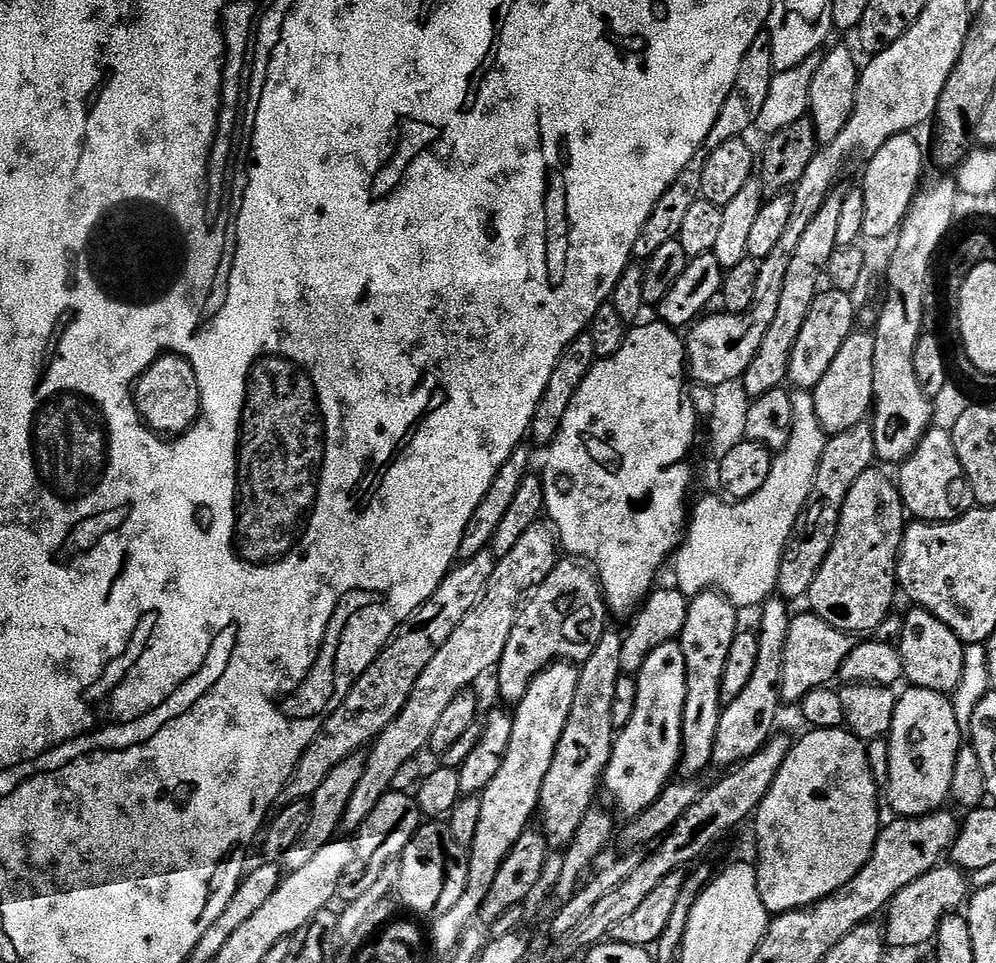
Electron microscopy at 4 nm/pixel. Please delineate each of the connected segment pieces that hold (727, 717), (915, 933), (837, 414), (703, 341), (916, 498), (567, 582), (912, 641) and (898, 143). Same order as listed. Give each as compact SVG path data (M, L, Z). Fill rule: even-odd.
M769 598L764 601L760 612L760 641L756 644L756 665L751 665L742 687L732 701L723 705L718 722L718 738L714 738L713 765L736 766L748 760L759 748L772 739L776 728L776 715L780 712L782 697L782 658L786 654L786 634L790 630L793 613L788 612L789 601ZM776 728L776 729L775 729Z
M940 864L932 868L922 878L904 887L892 900L886 912L888 924L885 923L884 926L885 939L890 946L929 945L937 937L938 928L946 915L943 912L936 912L936 908L932 908L932 912L920 912L920 904L928 908L928 904L936 904L936 896L952 896L952 904L944 904L944 910L948 914L965 905L965 900L956 900L956 884L960 884L960 888L964 888L964 891L970 894L972 884L969 875L959 865L946 865Z
M853 331L842 342L841 349L838 350L837 357L830 364L826 374L822 375L822 380L818 382L812 392L814 406L818 414L818 422L823 426L825 433L835 434L850 430L853 424L863 423L874 408L874 346L876 337L871 331ZM860 403L860 409L853 414L849 420L844 420L844 415L848 412L848 404Z
M786 228L772 253L760 264L756 300L751 315L717 310L713 316L705 315L703 318L697 319L687 329L684 346L686 368L691 379L693 376L694 379L692 380L697 385L708 385L715 389L722 382L741 379L744 371L750 366L750 362L754 362L756 351L760 349L764 333L760 330L752 332L752 320L754 323L760 324L759 326L764 326L772 319L772 313L778 306L780 283L784 280L786 266L794 254L794 246L798 246L800 239L802 239L802 228Z
M947 427L928 428L920 437L915 452L899 465L898 470L900 496L904 499L905 509L911 515L913 512L916 520L959 520L970 509L977 507L976 495L972 492L968 476L956 453L952 433Z
M576 558L557 559L554 570L550 570L547 578L527 597L516 617L514 630L510 630L510 642L506 642L506 650L502 650L502 658L495 669L494 677L500 683L500 696L505 700L503 703L509 704L508 706L519 704L530 682L551 664L571 662L577 666L583 665L590 658L590 654L594 654L598 642L605 634L604 616L606 617L604 589L601 588L595 571Z
M919 606L913 607L913 612L903 617L902 627L898 637L900 655L904 657L905 681L914 688L925 688L945 694L955 693L962 682L964 673L963 640L951 628L941 621L933 612Z
M905 134L887 140L877 151L871 153L868 169L864 172L862 187L865 194L865 221L862 232L872 240L895 237L912 210L912 199L922 187L920 175L924 172L924 152L915 135Z

